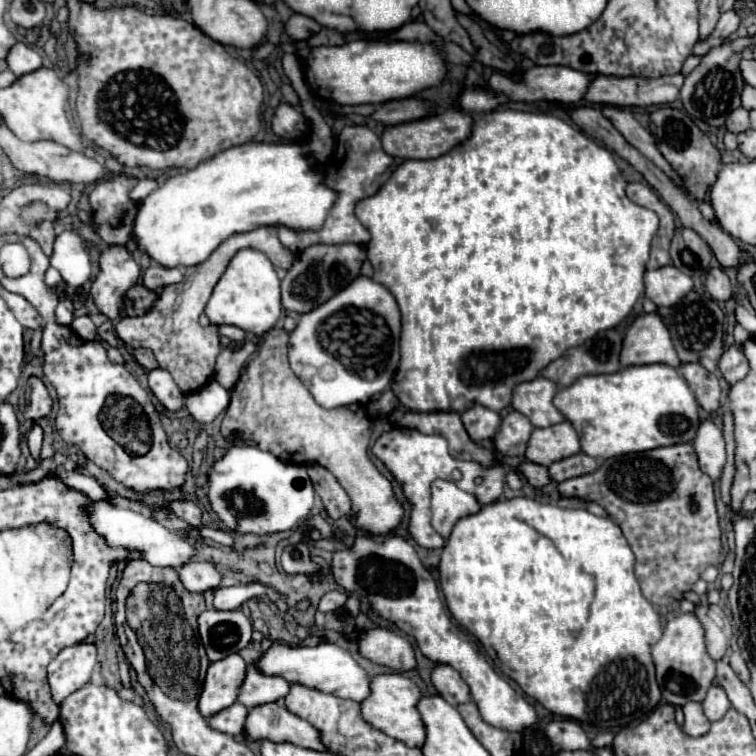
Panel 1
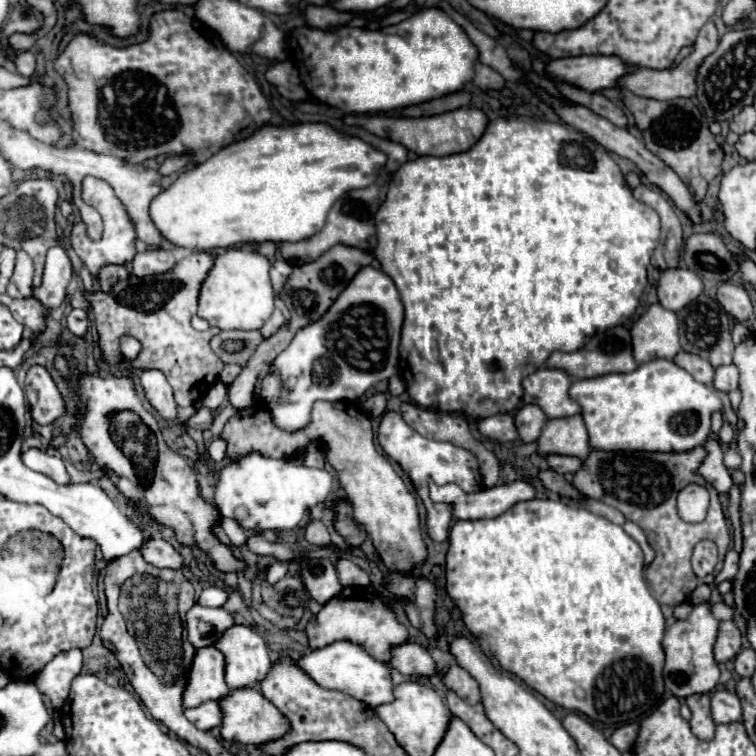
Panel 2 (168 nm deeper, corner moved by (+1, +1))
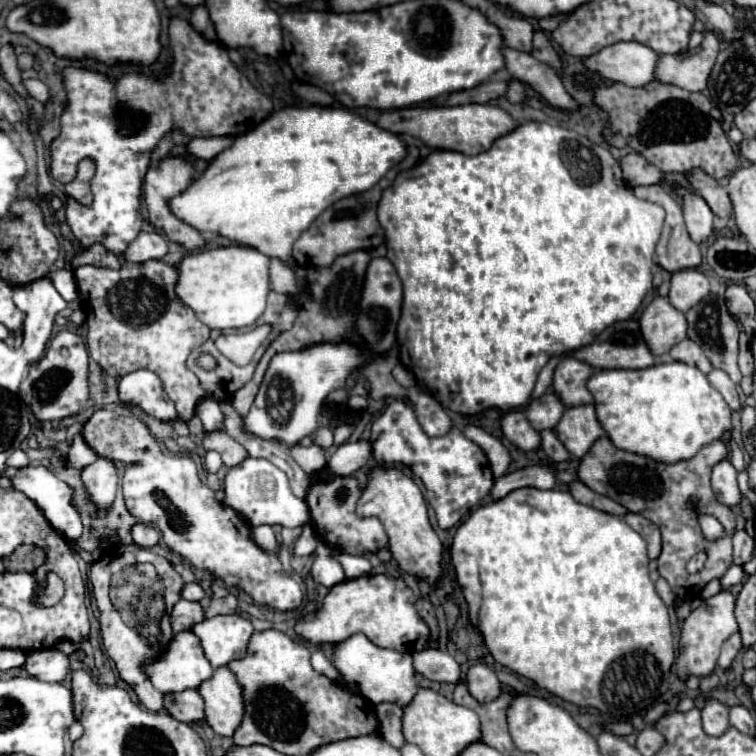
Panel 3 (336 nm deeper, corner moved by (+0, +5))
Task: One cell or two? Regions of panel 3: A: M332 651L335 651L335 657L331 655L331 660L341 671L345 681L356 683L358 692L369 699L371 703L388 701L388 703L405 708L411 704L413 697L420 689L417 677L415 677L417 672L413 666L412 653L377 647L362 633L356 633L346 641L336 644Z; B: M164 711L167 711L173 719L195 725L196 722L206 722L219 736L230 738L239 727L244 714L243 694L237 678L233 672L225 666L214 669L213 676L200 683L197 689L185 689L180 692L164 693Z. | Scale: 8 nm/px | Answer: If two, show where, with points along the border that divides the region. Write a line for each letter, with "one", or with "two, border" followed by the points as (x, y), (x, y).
A: one
B: two, border (196, 689), (203, 701), (203, 721)

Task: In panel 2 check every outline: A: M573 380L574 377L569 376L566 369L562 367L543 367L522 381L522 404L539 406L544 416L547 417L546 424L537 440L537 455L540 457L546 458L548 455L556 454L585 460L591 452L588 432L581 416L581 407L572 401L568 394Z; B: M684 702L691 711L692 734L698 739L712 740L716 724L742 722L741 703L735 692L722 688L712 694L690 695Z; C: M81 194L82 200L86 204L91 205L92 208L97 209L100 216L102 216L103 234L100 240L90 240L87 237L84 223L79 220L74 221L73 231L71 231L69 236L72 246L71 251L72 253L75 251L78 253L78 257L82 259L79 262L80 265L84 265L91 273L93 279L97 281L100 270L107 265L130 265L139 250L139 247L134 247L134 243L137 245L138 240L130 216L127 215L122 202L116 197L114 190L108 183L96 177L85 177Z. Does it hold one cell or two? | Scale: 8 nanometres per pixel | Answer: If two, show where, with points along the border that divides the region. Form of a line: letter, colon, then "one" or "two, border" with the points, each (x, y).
A: two, border (580, 414), (576, 413), (547, 420)
B: two, border (709, 694), (710, 713), (715, 724)
C: one

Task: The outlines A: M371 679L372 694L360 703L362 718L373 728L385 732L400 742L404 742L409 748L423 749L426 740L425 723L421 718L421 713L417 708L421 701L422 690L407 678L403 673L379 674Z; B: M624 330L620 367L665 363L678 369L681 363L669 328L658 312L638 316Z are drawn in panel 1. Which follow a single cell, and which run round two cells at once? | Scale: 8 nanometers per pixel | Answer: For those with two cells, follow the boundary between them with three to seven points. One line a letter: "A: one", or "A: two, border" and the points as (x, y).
A: one
B: one

